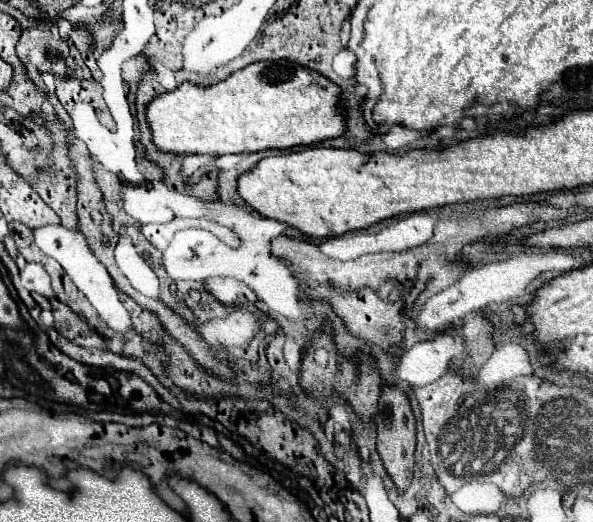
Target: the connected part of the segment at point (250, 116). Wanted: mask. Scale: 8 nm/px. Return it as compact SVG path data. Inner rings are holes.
M287 60L255 62L215 84L197 84L197 82L179 84L175 90L161 94L147 104L145 120L149 124L155 148L159 152L169 152L177 156L187 154L225 156L261 150L285 150L341 136L345 132L345 120L335 108L337 100L339 88L317 72L311 72Z

